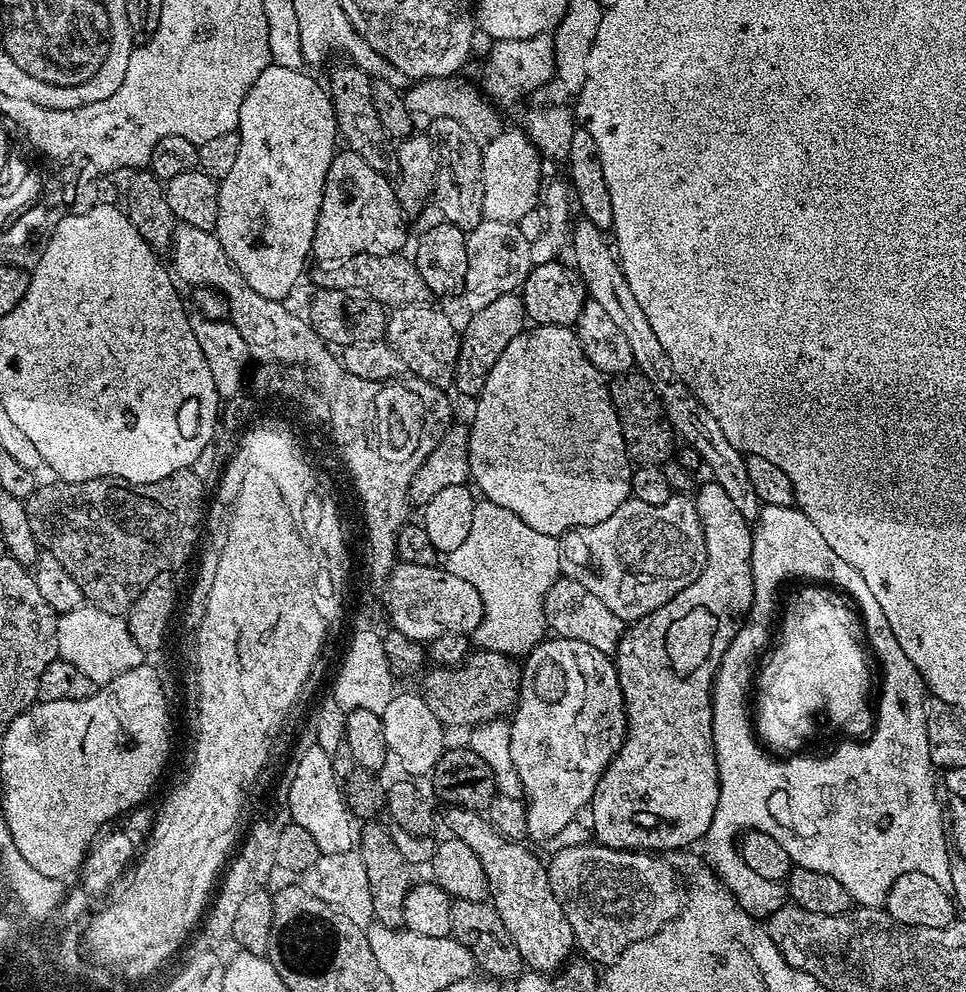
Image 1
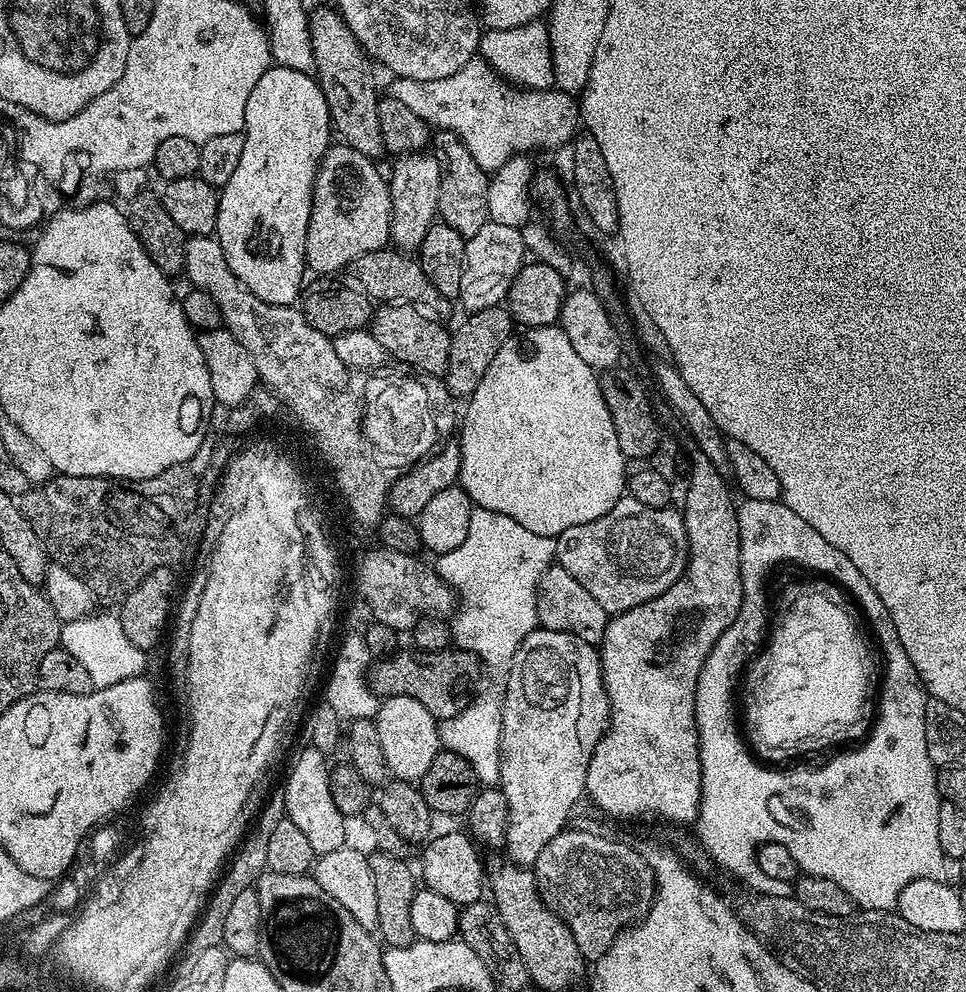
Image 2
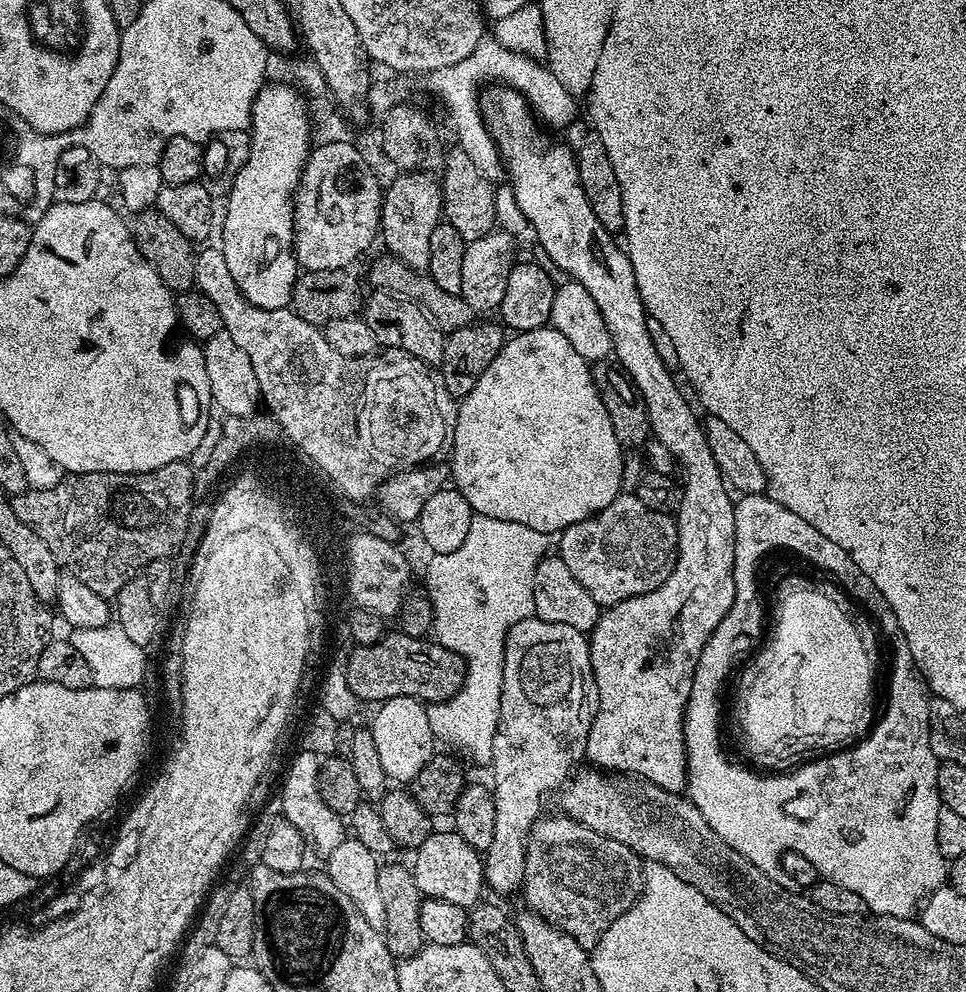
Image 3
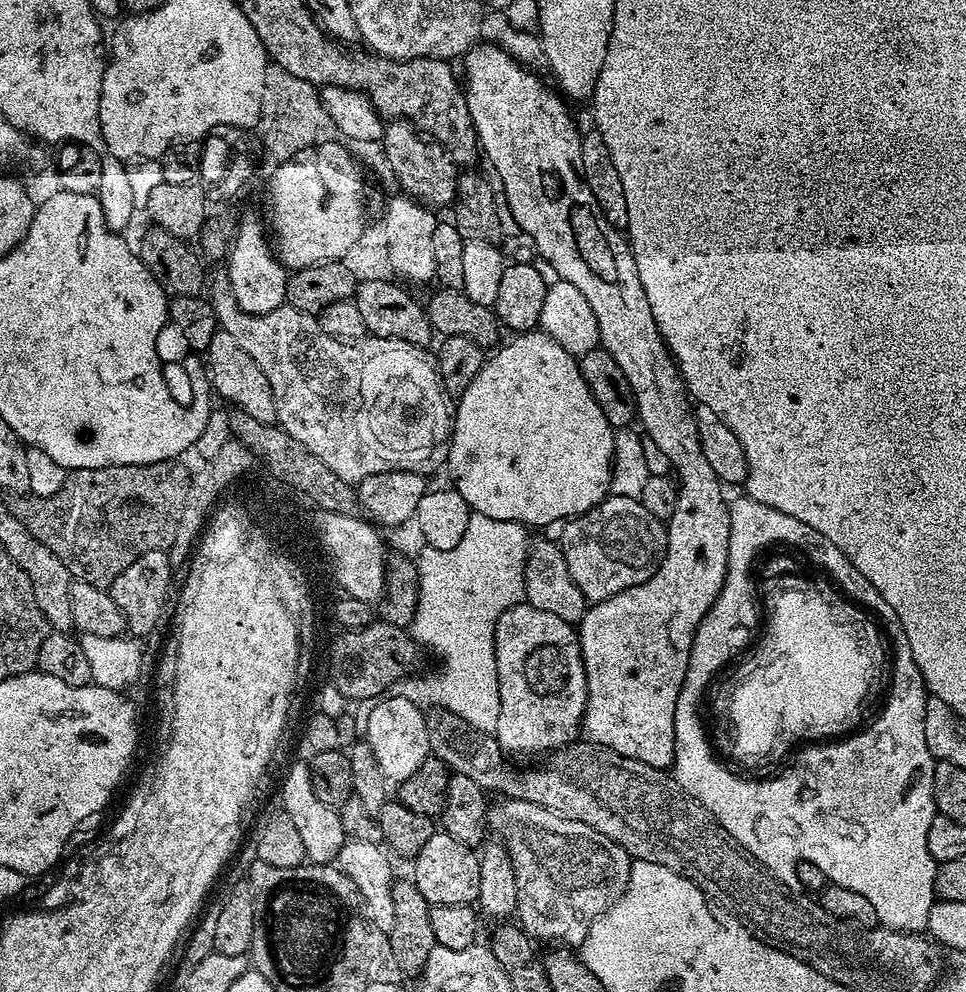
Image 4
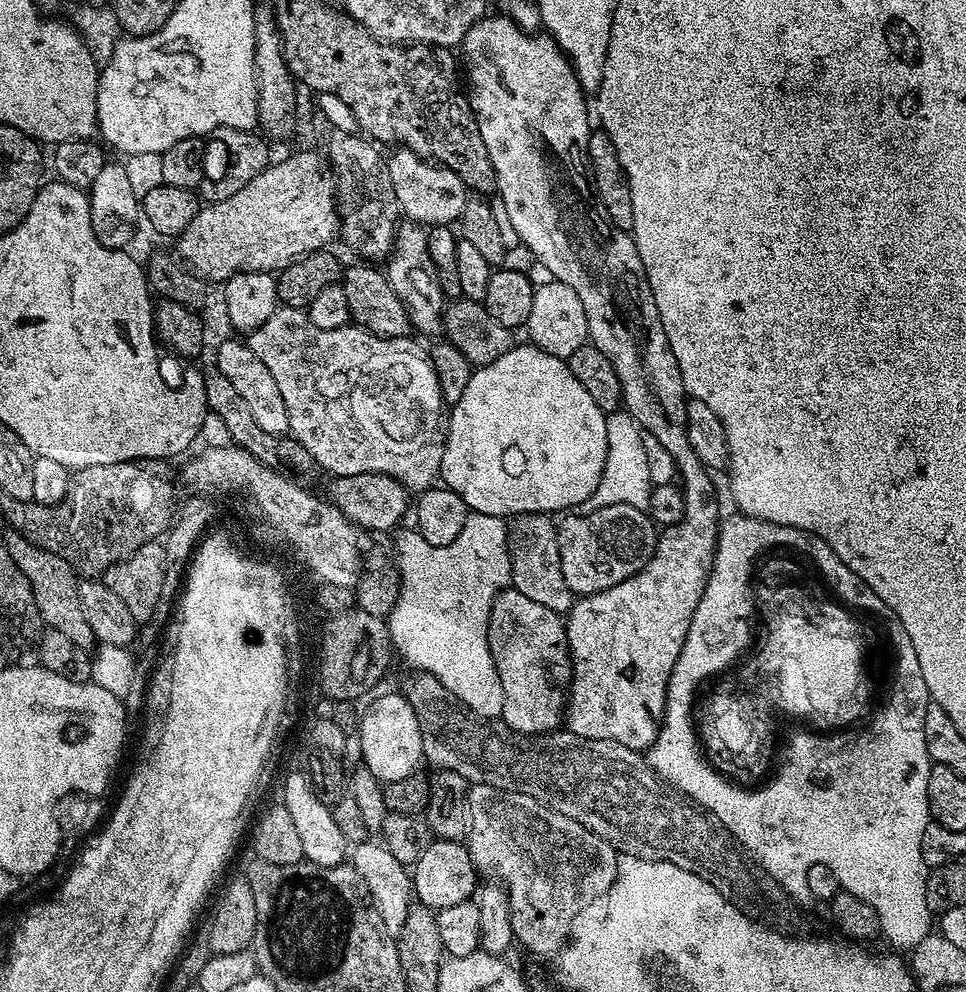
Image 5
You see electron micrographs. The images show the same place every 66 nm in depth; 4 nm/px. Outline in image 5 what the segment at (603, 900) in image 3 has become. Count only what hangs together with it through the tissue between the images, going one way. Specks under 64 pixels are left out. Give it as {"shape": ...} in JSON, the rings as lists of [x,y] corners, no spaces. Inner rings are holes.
{"shape":[[[472,784],[466,801],[466,847],[477,873],[495,878],[508,894],[512,935],[517,945],[529,948],[536,956],[560,951],[569,939],[576,915],[594,898],[604,896],[616,877],[618,853],[586,826],[550,810],[526,794],[507,792],[494,786]]]}

